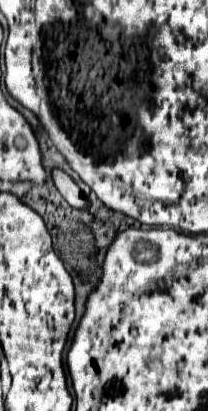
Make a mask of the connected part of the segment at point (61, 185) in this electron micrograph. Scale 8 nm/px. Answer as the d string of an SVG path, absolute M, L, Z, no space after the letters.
M53 168L51 174L53 174L55 188L69 202L69 206L73 206L75 210L87 210L89 208L89 200L83 196L83 192L79 190L79 186L75 184L75 180L69 174L65 174L61 168Z

